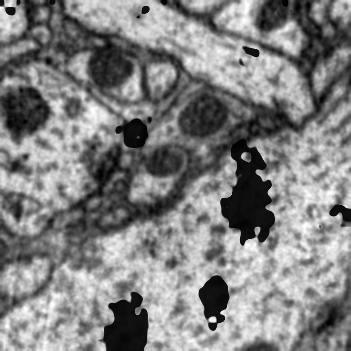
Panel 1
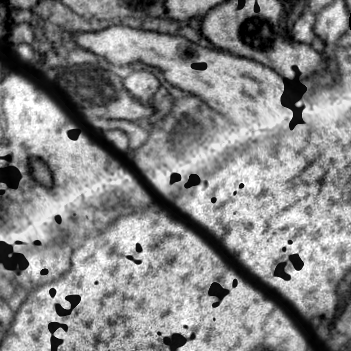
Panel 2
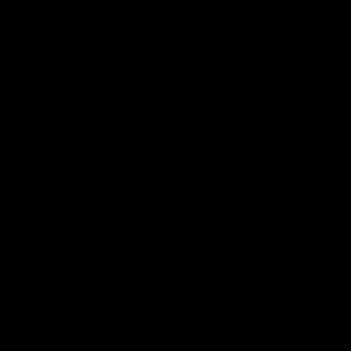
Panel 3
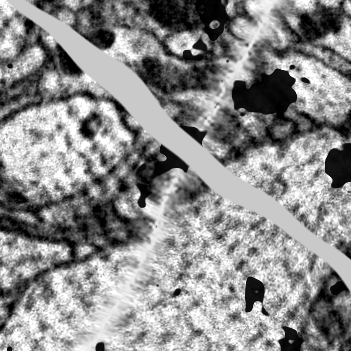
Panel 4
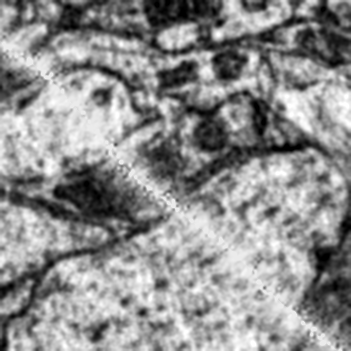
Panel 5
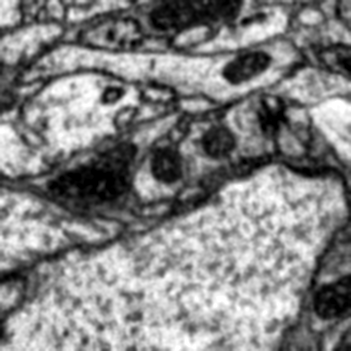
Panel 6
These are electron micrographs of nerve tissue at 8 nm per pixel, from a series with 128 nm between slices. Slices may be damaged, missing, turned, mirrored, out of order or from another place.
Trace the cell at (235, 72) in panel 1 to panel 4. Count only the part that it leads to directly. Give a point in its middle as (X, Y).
(316, 90)

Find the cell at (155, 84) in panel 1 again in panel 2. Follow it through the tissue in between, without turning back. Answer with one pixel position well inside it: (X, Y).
(142, 84)

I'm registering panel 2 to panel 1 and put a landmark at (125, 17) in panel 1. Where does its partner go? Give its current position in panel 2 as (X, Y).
(93, 45)

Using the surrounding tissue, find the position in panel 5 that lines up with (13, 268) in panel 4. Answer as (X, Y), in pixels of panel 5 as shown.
(39, 252)

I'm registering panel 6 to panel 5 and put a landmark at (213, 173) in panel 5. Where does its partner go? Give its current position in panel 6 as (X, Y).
(220, 175)

